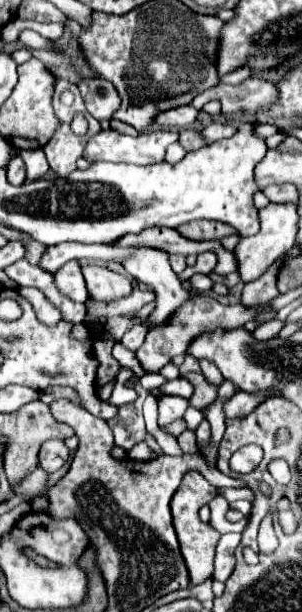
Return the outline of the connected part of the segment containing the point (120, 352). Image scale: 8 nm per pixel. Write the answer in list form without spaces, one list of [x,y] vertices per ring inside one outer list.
[[[115,343],[115,347],[113,347],[113,357],[119,361],[119,365],[121,365],[121,367],[129,367],[129,369],[135,373],[135,377],[145,375],[145,371],[143,371],[143,369],[141,369],[141,365],[137,363],[137,359],[135,359],[133,351],[125,349],[121,343]]]

